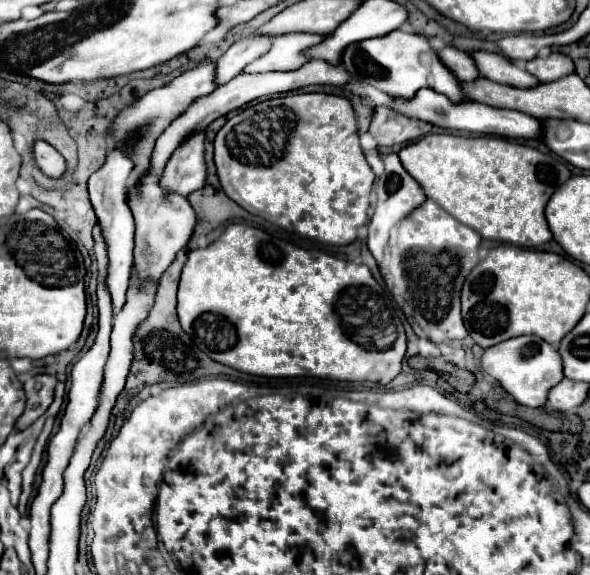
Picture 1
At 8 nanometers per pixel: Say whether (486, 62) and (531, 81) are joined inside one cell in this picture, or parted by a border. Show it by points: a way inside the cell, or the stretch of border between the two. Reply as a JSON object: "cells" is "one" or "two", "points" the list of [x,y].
{"cells":"one","points":[[509,71]]}

